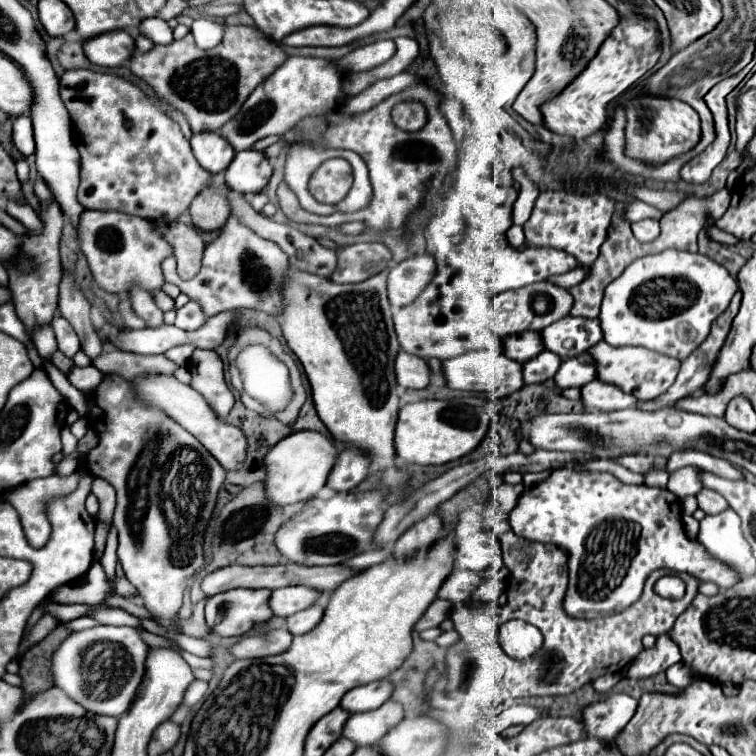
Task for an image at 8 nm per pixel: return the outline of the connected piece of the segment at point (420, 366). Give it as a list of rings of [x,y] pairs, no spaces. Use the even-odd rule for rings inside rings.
[[[400,351],[396,357],[396,379],[402,387],[424,389],[430,383],[428,363],[420,357],[412,357],[410,353]]]

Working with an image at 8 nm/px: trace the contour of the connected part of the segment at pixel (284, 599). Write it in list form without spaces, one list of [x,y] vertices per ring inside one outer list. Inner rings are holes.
[[[296,585],[296,587],[282,587],[272,591],[270,597],[270,605],[274,615],[278,617],[290,617],[302,609],[308,609],[310,605],[314,605],[320,599],[322,593],[318,593],[312,587],[304,587],[304,585]]]

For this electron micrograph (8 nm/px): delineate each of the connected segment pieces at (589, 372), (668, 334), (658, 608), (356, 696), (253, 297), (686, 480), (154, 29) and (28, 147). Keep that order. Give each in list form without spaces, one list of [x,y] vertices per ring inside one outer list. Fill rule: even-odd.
[[[582,353],[580,357],[564,359],[554,381],[558,387],[584,387],[586,383],[596,379],[596,361],[590,353]]]
[[[668,249],[640,257],[604,291],[600,311],[604,341],[614,347],[642,345],[684,361],[708,337],[712,321],[726,311],[736,289],[730,273],[702,253]]]
[[[502,483],[494,491],[494,499],[498,501],[498,509],[488,507],[482,515],[482,527],[490,529],[498,535],[504,551],[504,565],[510,569],[512,587],[508,589],[506,605],[480,605],[470,609],[470,617],[466,619],[466,629],[462,631],[458,625],[458,617],[454,615],[454,629],[460,631],[460,641],[456,647],[452,645],[446,655],[448,665],[448,683],[456,689],[468,687],[474,675],[490,673],[490,699],[520,699],[534,695],[568,695],[580,689],[584,683],[592,683],[596,677],[604,673],[622,671],[644,647],[642,637],[666,633],[672,629],[676,617],[692,603],[698,593],[698,581],[688,577],[688,573],[670,573],[668,569],[660,569],[648,577],[644,585],[642,597],[622,613],[614,613],[608,617],[598,617],[594,621],[572,619],[560,609],[564,599],[564,589],[568,585],[568,555],[564,549],[556,545],[528,541],[518,537],[508,525],[510,511],[516,507],[518,499],[526,491],[526,485],[508,485]],[[664,575],[678,575],[686,583],[686,595],[682,599],[664,599],[654,591],[654,583]],[[522,619],[540,629],[544,635],[542,651],[526,661],[510,659],[498,641],[498,627],[504,621]]]
[[[388,679],[374,681],[374,683],[356,687],[356,689],[352,689],[350,693],[346,693],[340,705],[342,705],[348,713],[372,711],[372,709],[378,709],[380,705],[384,705],[384,703],[392,697],[392,691],[394,691],[394,685],[392,685]]]
[[[234,215],[228,217],[224,227],[220,229],[220,235],[210,245],[206,245],[202,269],[194,279],[182,281],[178,277],[174,257],[166,257],[160,267],[164,273],[164,281],[178,285],[180,291],[186,293],[190,299],[200,301],[202,311],[208,317],[242,307],[262,309],[270,315],[280,315],[282,309],[280,287],[288,271],[288,257],[284,257],[278,245],[256,235],[252,229],[242,225]]]
[[[682,467],[674,473],[670,473],[670,481],[668,481],[668,491],[672,491],[676,497],[688,497],[688,495],[696,495],[702,485],[700,479],[696,477],[696,469],[694,467]]]
[[[152,17],[142,21],[140,25],[140,31],[150,37],[154,43],[160,43],[160,45],[168,45],[172,43],[172,29],[168,27],[168,23],[160,17]]]
[[[20,115],[20,117],[14,119],[12,141],[14,141],[16,149],[24,157],[34,153],[34,135],[32,135],[32,119],[30,119],[30,115]]]

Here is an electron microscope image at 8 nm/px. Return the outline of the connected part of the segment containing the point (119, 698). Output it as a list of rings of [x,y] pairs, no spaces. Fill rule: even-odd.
[[[98,625],[72,633],[52,657],[54,685],[92,713],[120,717],[130,709],[142,683],[148,651],[150,647],[142,641],[140,631],[132,627]]]

